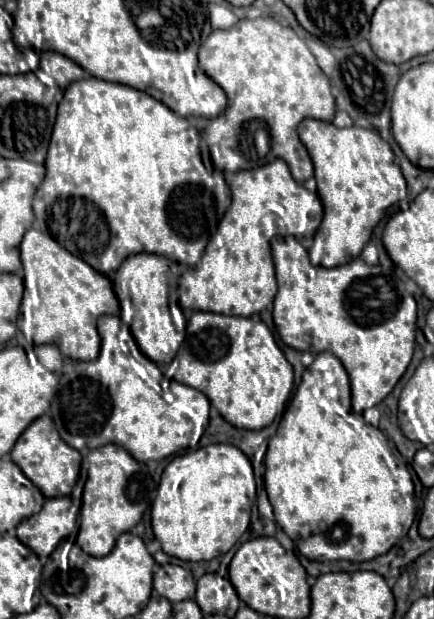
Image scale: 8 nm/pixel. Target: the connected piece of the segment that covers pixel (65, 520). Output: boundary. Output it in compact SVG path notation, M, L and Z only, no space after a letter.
M81 465L79 477L72 493L66 497L47 498L44 503L44 507L40 509L40 513L24 519L20 525L18 525L18 537L20 541L24 541L24 545L28 545L38 557L48 557L54 547L64 539L68 537L70 533L77 530L77 513L81 508L81 499L84 489L84 485L87 479L87 466Z

